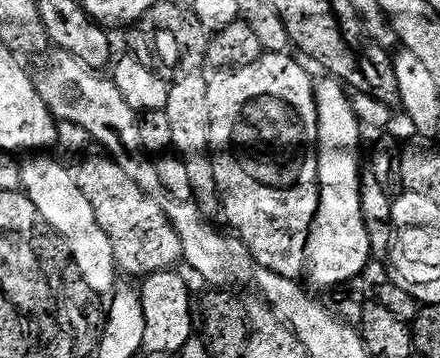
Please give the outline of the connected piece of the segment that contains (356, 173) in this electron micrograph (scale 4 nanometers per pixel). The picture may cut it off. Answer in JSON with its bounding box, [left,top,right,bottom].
[308,79,372,289]

